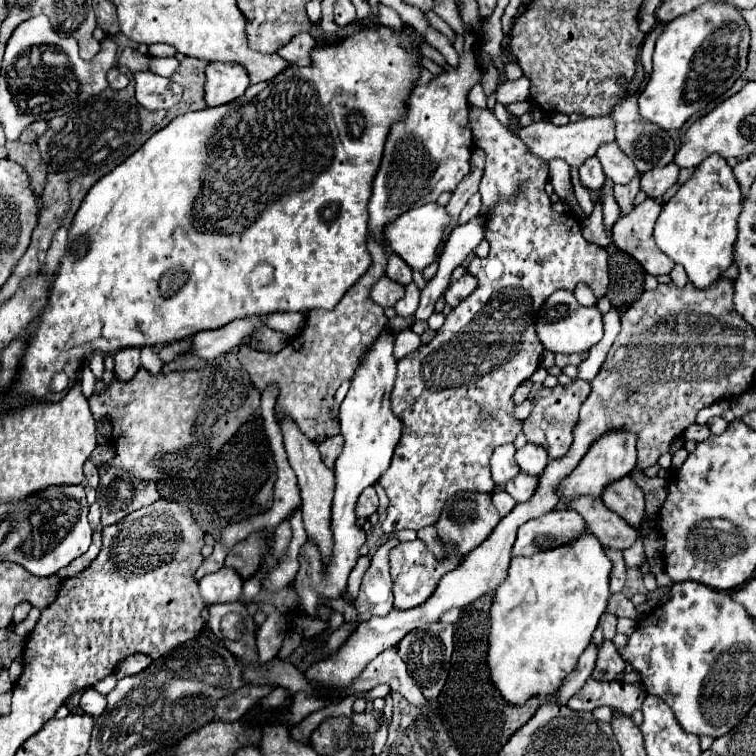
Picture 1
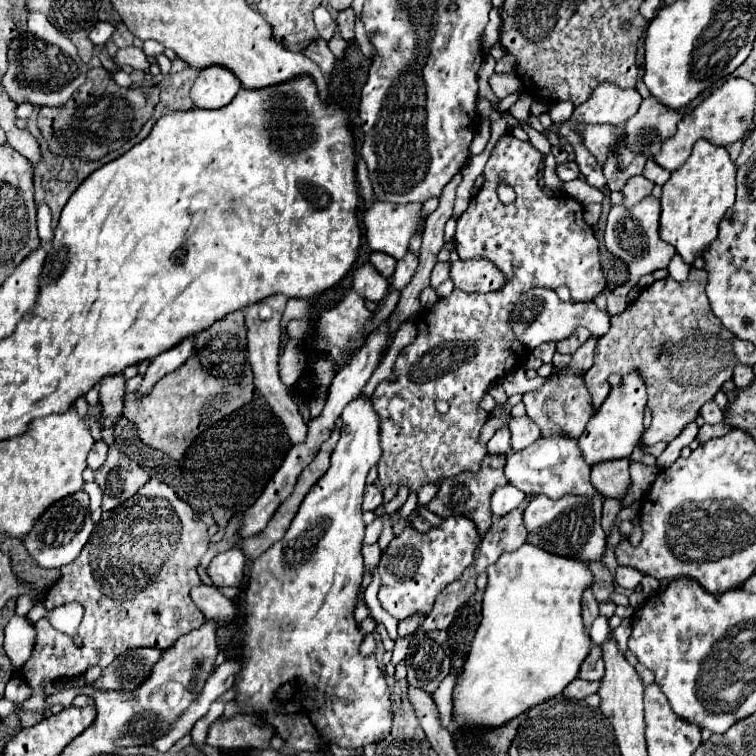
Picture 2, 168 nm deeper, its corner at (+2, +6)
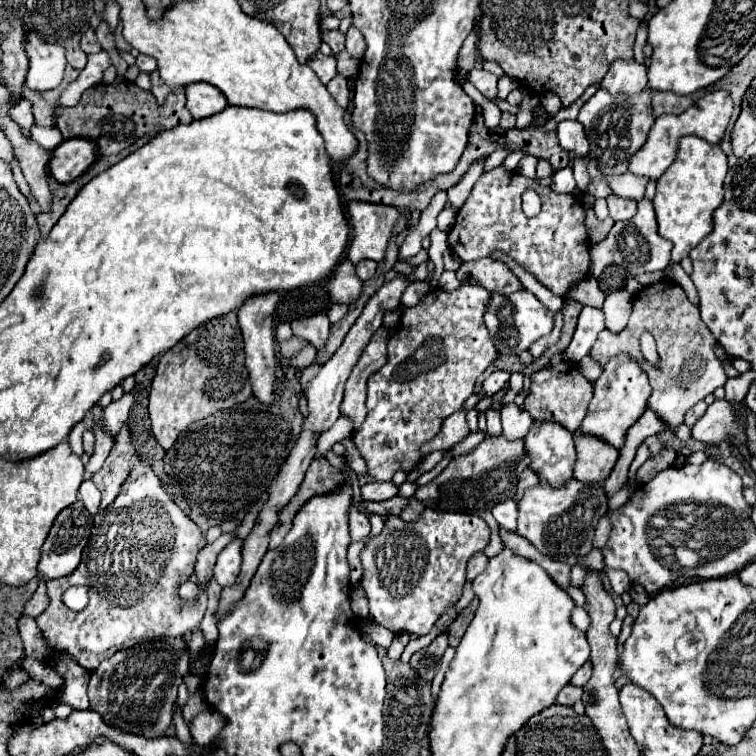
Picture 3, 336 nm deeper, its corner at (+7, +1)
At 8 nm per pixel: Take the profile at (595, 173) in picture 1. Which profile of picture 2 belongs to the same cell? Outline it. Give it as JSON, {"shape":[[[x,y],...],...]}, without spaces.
{"shape":[[[567,161],[563,165],[557,165],[557,175],[563,179],[563,181],[573,181],[581,175],[579,171],[579,165],[575,161]]]}

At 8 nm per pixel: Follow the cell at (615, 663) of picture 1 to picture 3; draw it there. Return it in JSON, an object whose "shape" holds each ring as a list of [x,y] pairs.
{"shape":[[[586,662],[574,676],[572,676],[572,680],[570,680],[570,684],[572,686],[584,686],[588,680],[590,680],[590,674],[592,674],[592,664],[590,662]]]}

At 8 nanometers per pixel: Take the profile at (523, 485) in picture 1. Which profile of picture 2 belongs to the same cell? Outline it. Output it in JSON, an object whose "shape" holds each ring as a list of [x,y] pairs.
{"shape":[[[541,437],[531,449],[523,453],[511,453],[505,465],[505,477],[509,485],[517,487],[525,495],[547,495],[551,499],[561,499],[565,495],[579,495],[579,497],[597,497],[599,491],[589,481],[591,467],[583,461],[577,441],[565,437]]]}

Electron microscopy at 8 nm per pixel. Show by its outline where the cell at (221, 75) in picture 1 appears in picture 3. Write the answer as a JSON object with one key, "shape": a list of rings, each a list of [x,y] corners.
{"shape":[[[204,82],[186,86],[186,108],[190,110],[190,114],[196,120],[214,116],[214,114],[222,112],[226,106],[228,106],[228,102],[226,102],[226,98],[222,98],[222,92],[218,88],[204,84]]]}

